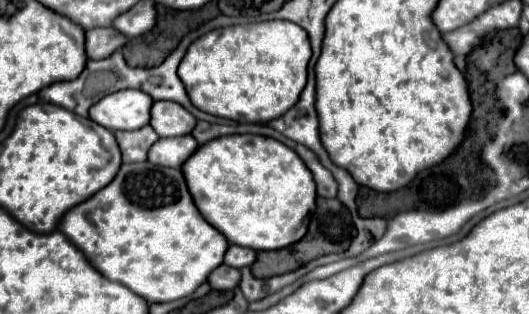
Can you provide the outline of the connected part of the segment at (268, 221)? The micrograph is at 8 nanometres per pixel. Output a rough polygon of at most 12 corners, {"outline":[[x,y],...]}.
{"outline":[[234,134],[182,168],[230,244],[280,250],[316,208],[306,164]]}

